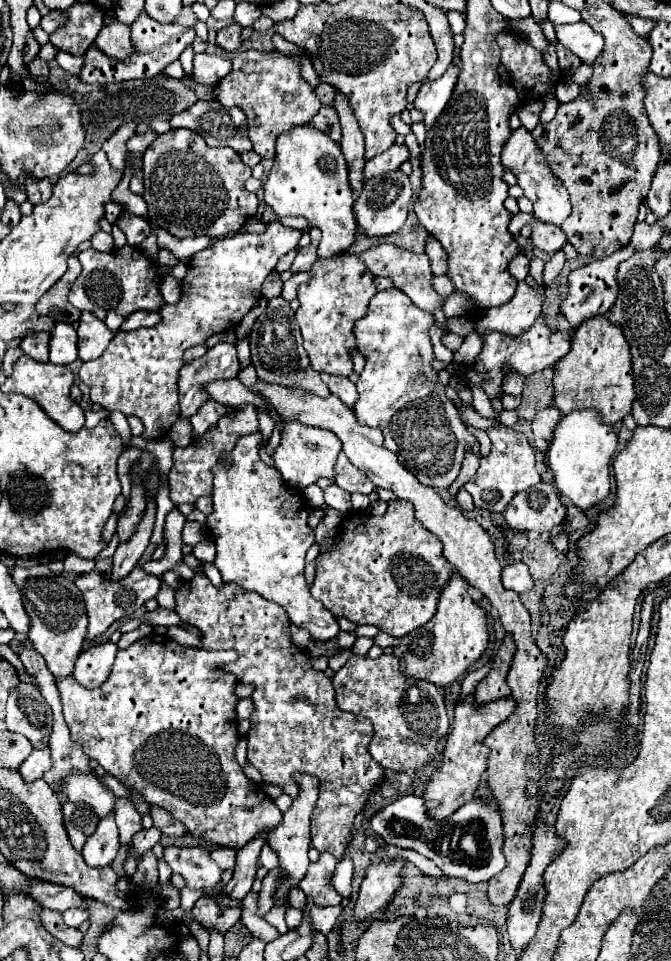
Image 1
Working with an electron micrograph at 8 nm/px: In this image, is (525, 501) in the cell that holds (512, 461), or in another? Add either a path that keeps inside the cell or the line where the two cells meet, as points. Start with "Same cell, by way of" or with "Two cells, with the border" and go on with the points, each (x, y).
Two cells, with the border (503, 513), (504, 510), (507, 508), (507, 505), (511, 503), (512, 498), (517, 493), (527, 491), (529, 487), (539, 484), (541, 481)

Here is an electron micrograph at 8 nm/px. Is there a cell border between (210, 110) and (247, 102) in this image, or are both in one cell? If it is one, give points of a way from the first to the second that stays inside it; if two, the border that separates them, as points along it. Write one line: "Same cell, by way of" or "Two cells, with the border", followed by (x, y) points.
Two cells, with the border (215, 99), (224, 108), (238, 107), (240, 108), (240, 110), (242, 110), (246, 117), (247, 133), (250, 137), (250, 140), (252, 141), (253, 149)

